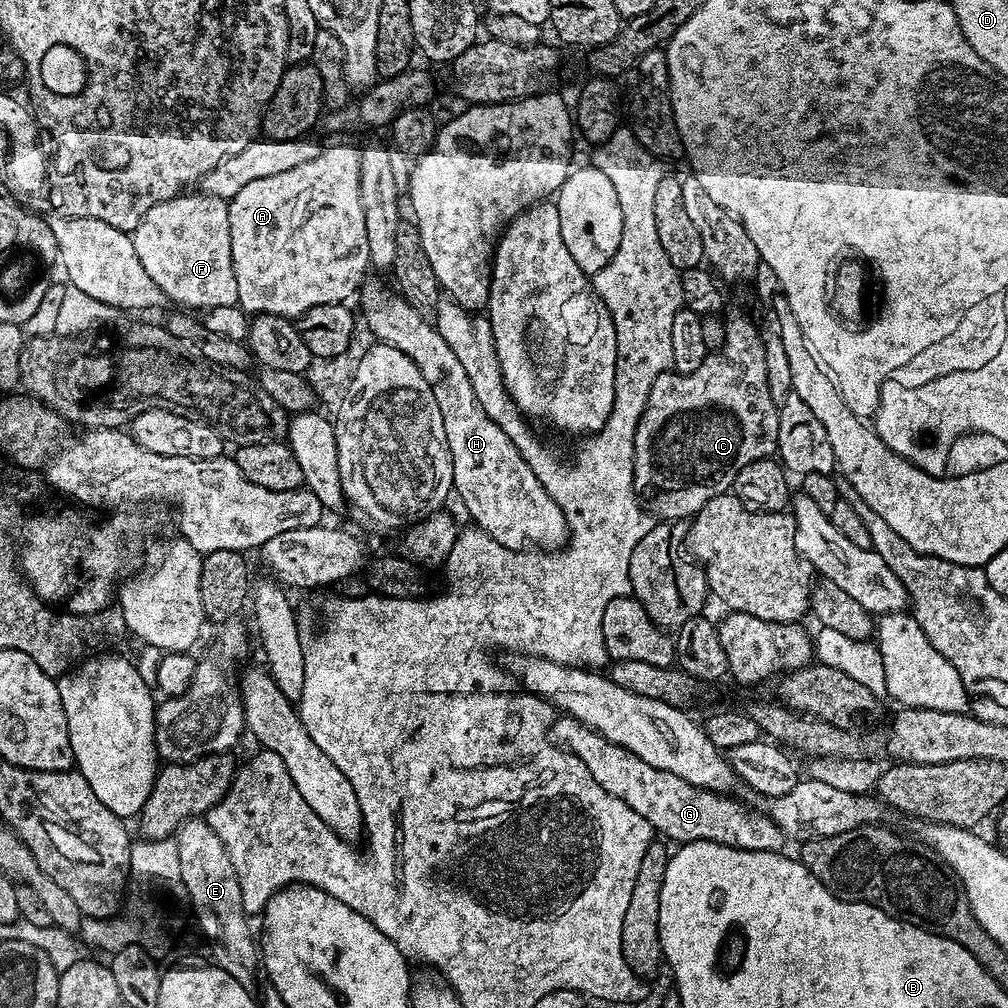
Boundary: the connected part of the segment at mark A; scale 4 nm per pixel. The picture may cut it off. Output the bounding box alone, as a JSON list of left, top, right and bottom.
[228,144,370,318]

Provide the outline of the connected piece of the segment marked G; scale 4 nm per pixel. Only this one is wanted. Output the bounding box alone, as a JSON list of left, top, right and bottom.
[550,714,786,852]

